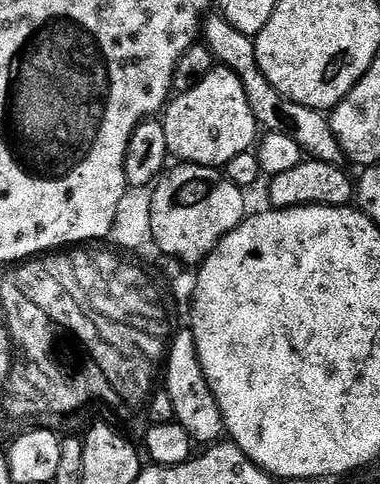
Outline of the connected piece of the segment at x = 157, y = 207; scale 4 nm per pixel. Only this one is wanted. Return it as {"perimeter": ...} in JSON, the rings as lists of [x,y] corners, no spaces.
{"perimeter":[[[181,163],[180,168],[176,168],[172,173],[169,171],[167,175],[163,177],[155,185],[152,193],[152,209],[150,210],[150,222],[152,223],[152,238],[155,247],[160,247],[159,251],[165,256],[172,256],[174,259],[178,259],[185,266],[199,266],[203,264],[204,260],[211,254],[213,250],[218,246],[218,242],[222,242],[222,238],[226,238],[226,234],[230,234],[237,228],[240,223],[246,219],[246,211],[244,212],[244,196],[246,196],[245,189],[234,186],[234,182],[228,180],[227,175],[221,169],[218,168],[207,168],[201,164],[186,164]]]}

